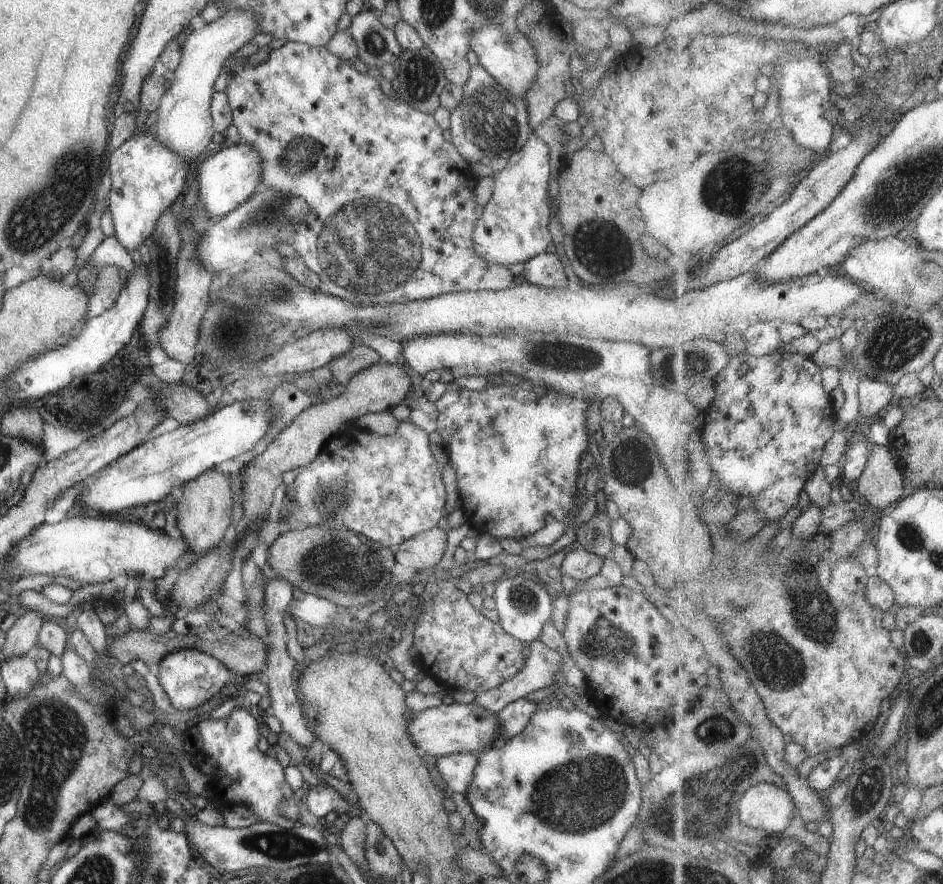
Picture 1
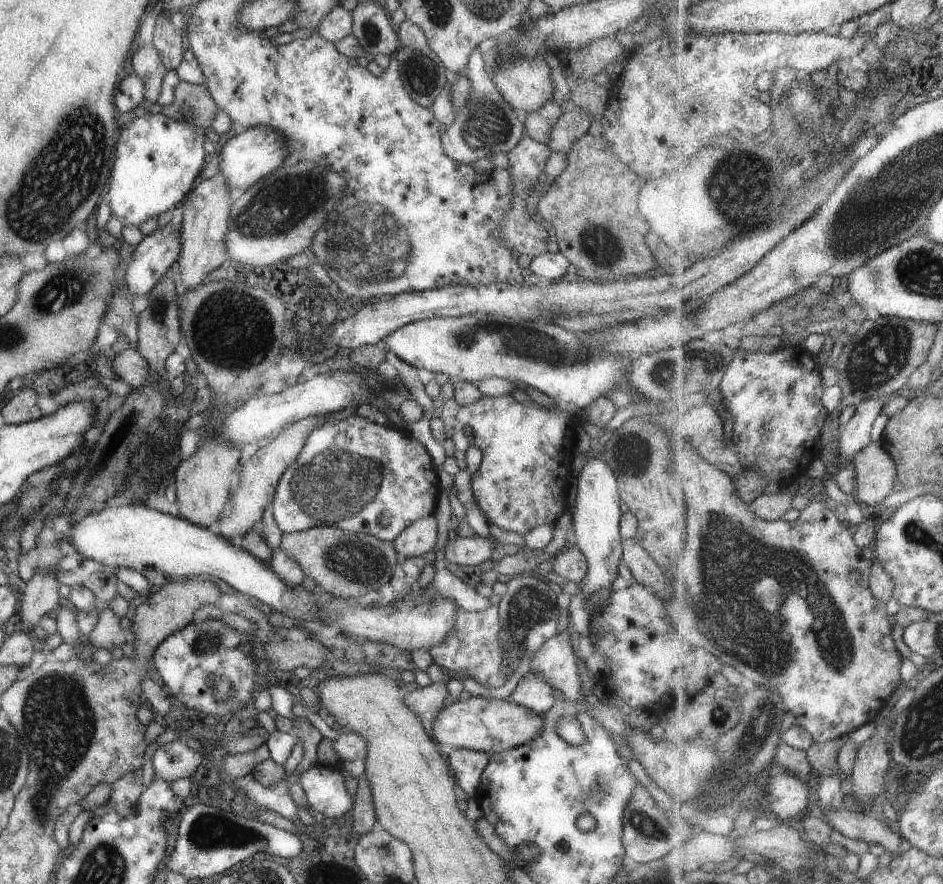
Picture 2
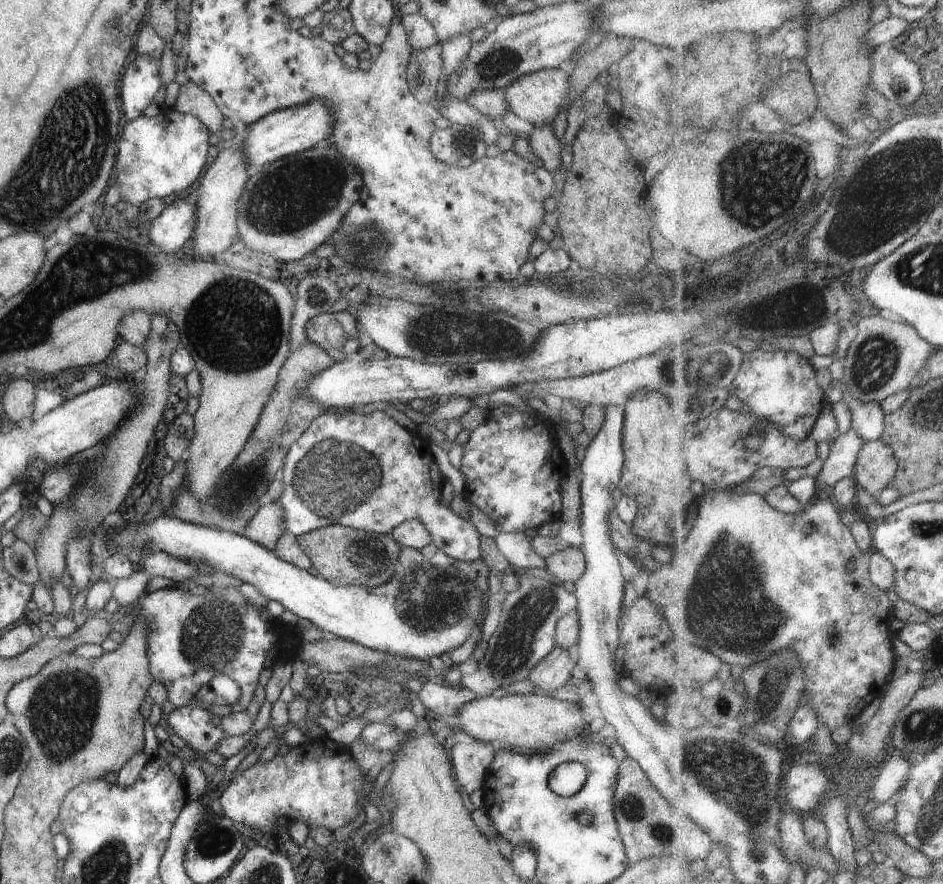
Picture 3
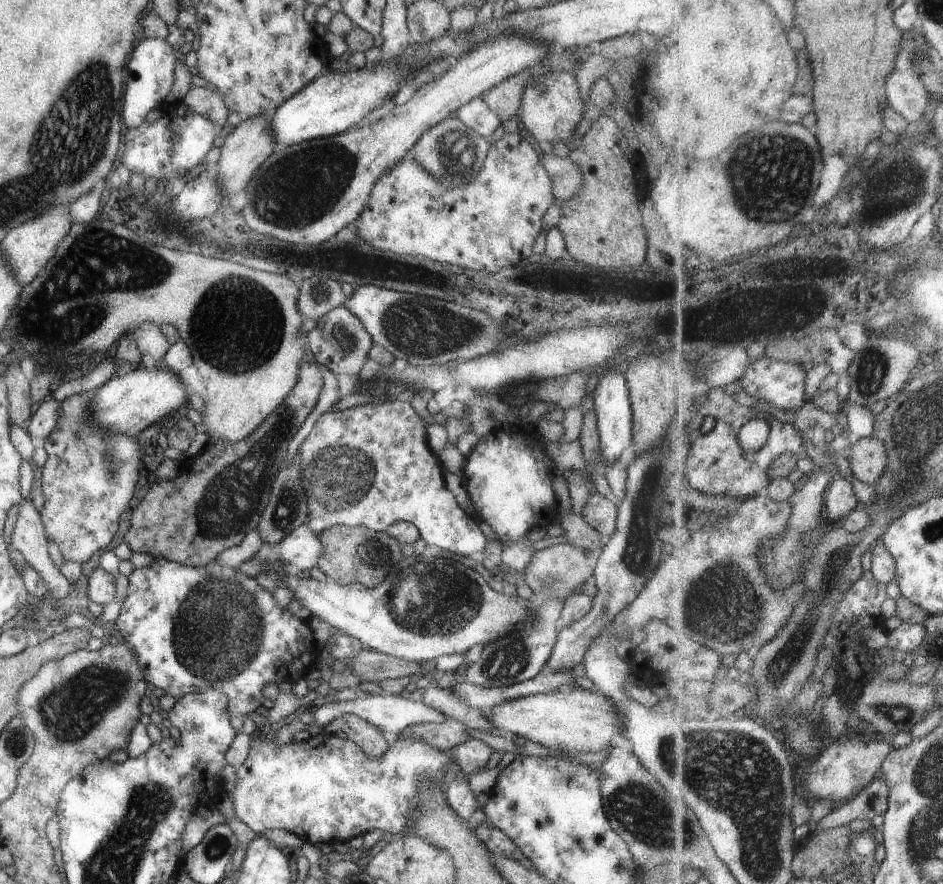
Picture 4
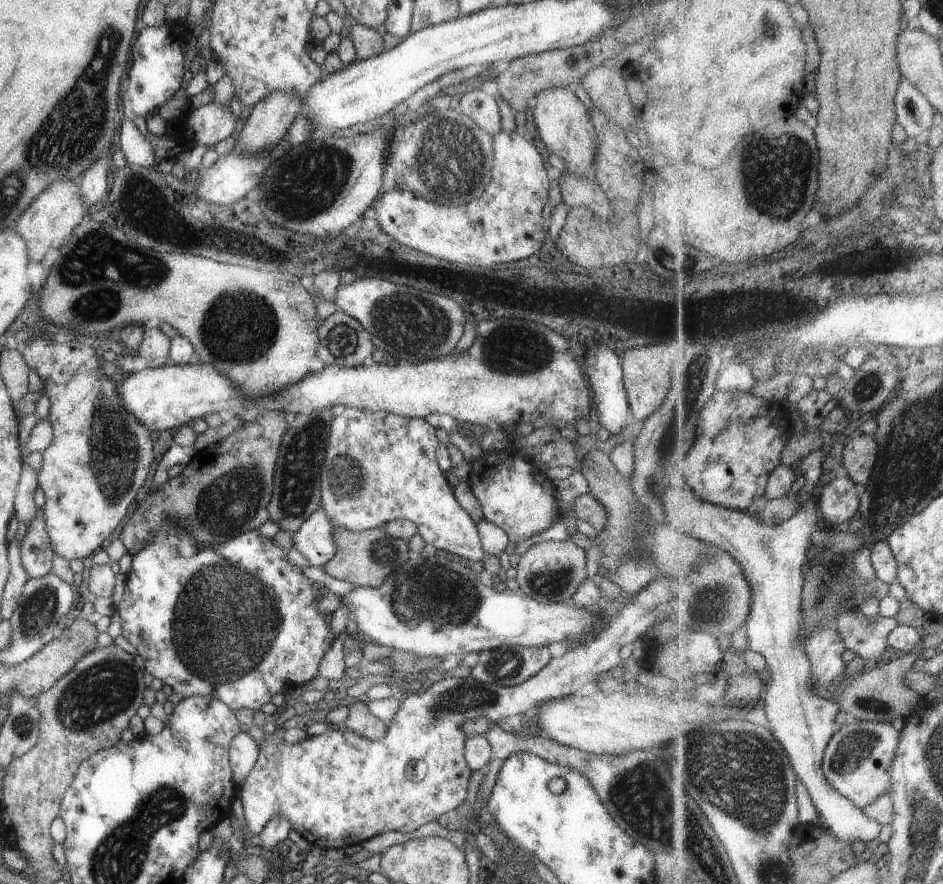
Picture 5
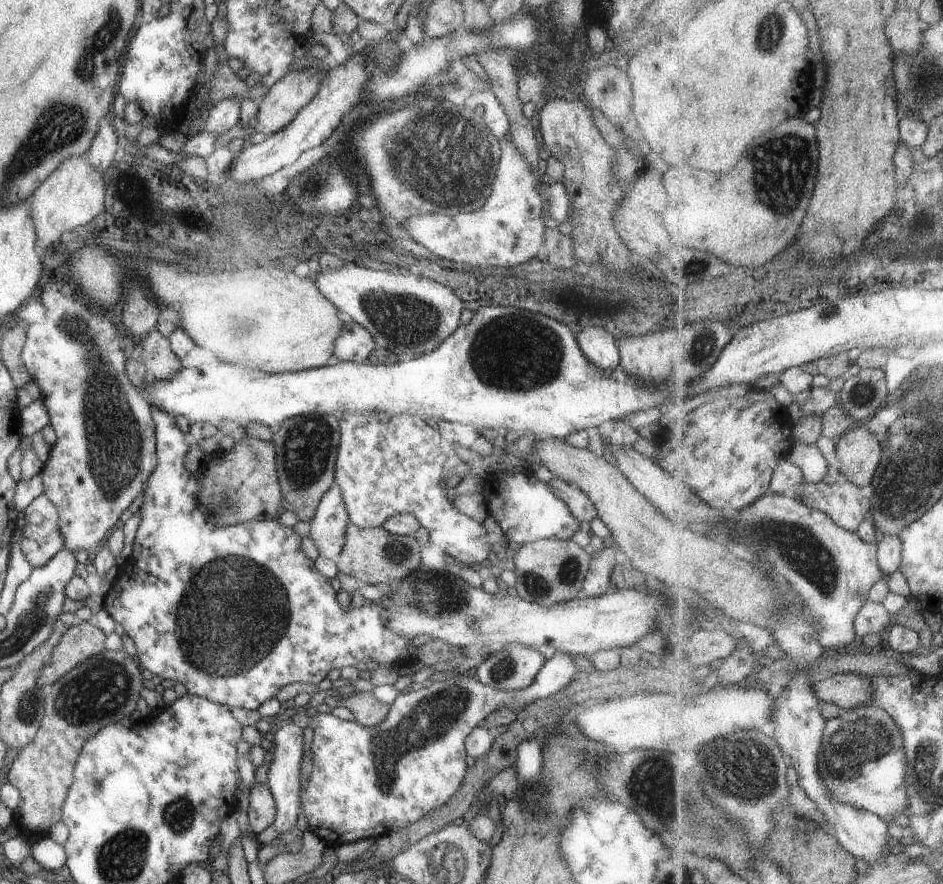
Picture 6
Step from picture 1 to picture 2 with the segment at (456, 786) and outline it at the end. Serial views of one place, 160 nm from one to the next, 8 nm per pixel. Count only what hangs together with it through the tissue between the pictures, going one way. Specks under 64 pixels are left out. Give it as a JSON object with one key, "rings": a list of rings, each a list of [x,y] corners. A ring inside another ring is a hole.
{"rings":[[[464,748],[447,750],[448,769],[467,797],[473,797],[480,774],[488,763],[488,753]]]}

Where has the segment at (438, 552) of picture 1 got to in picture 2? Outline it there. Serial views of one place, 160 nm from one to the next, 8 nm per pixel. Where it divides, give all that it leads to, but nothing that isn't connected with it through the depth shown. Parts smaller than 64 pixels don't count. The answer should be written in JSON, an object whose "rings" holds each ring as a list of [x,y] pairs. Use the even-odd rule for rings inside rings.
{"rings":[[[434,514],[422,516],[407,525],[392,540],[399,558],[421,557],[431,550],[437,540],[437,527]]]}

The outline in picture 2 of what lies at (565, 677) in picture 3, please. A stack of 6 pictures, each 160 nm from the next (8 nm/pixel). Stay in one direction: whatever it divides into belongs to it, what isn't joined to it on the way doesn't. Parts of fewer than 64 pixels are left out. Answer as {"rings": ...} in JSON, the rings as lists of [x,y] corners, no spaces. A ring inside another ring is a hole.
{"rings":[[[528,671],[518,680],[513,692],[503,700],[523,705],[528,711],[542,715],[555,703],[553,691],[554,688],[537,673]]]}

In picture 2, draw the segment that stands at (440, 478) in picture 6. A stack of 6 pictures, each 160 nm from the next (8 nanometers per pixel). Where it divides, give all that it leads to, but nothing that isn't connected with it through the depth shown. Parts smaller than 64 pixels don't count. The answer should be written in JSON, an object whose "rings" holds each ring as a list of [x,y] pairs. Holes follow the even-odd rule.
{"rings":[[[353,414],[344,420],[323,423],[308,432],[298,455],[281,473],[270,507],[282,533],[323,525],[351,534],[368,534],[391,543],[410,522],[433,514],[438,492],[435,466],[421,443],[404,429],[389,423],[376,424]],[[474,534],[471,537],[455,537],[446,542],[444,558],[446,562],[459,566],[475,566],[490,558],[494,544]]]}

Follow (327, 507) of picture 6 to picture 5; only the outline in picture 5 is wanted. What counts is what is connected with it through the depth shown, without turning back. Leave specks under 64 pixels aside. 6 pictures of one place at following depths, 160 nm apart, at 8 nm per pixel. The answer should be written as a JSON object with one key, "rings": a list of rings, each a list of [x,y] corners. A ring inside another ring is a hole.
{"rings":[[[321,506],[317,507],[293,534],[293,547],[301,553],[309,566],[322,567],[335,554],[335,543],[332,537],[332,522]]]}

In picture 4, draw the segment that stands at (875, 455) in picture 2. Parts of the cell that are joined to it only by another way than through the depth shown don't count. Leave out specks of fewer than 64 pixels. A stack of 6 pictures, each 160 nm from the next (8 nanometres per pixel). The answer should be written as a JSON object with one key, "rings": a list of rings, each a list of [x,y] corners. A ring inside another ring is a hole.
{"rings":[[[875,436],[855,439],[846,455],[851,474],[858,480],[873,485],[884,475],[888,454],[881,439]]]}

